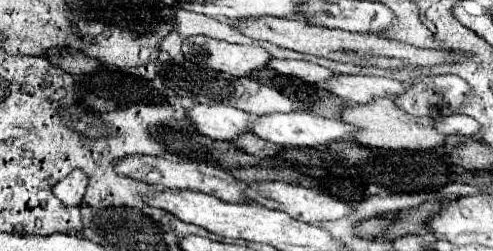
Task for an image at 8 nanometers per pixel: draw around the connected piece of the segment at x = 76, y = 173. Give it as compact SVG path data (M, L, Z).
M74 169L68 177L58 181L52 191L64 205L72 207L72 205L82 201L86 185L88 185L88 175L82 169Z

